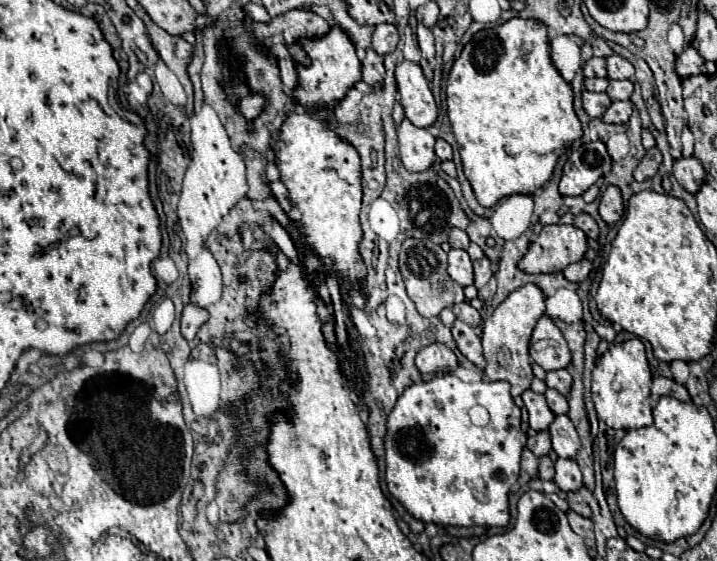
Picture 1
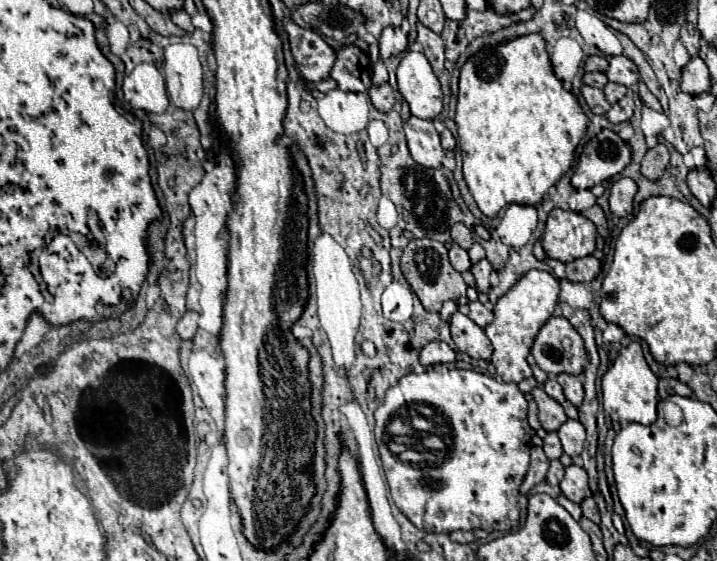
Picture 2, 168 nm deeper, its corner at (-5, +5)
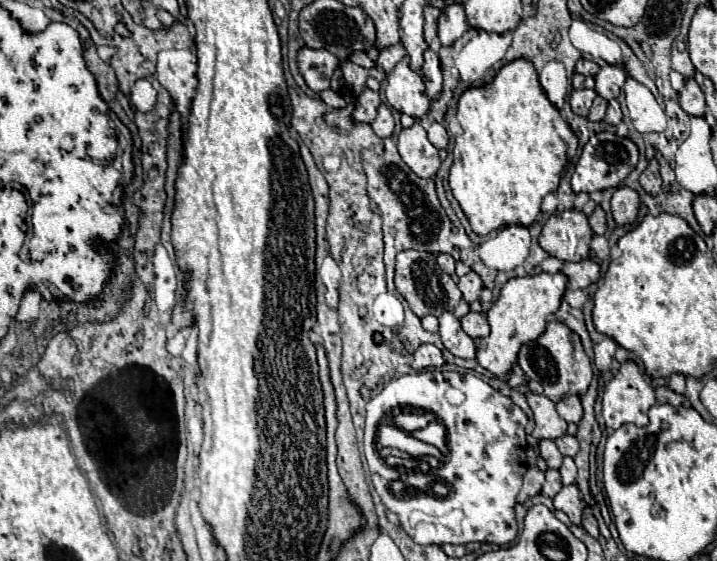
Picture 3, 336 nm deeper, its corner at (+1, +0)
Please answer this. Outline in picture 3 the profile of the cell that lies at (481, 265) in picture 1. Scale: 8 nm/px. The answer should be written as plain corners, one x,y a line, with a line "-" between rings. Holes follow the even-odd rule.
470,271
468,275
460,277
460,281
458,281
458,289
462,291
462,297
464,297
468,303
472,303
472,301
480,299
480,291
482,291
482,279
478,277
478,273

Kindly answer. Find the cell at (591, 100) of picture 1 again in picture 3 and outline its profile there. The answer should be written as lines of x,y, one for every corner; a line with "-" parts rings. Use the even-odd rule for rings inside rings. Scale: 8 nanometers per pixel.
580,89
580,91
574,91
570,95
570,105
572,105
572,111
580,117
586,117
590,113
590,107
592,107
592,101
596,97
596,91
594,89

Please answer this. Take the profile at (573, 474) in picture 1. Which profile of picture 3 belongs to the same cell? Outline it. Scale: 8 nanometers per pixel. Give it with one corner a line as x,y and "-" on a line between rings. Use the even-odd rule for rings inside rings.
576,483
564,485
564,487
560,489
560,493
554,497
554,507
560,509
560,511
564,511
574,525
580,525
584,503
582,503
582,499
580,499
580,489
578,489
578,485
576,485

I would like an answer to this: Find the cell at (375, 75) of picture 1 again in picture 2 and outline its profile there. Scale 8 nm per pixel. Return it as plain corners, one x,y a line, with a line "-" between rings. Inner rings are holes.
388,82
382,84
382,86
372,86
368,90
368,96
370,96
370,100
372,100
372,104
374,104
374,108
378,112
384,112
386,114
394,106
394,94
392,94
392,88
390,88

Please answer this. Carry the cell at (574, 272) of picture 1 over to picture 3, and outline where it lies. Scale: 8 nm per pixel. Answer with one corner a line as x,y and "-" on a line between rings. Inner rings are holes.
584,259
578,263
564,263
562,273
568,277
566,289
584,289
600,279
600,267
592,259

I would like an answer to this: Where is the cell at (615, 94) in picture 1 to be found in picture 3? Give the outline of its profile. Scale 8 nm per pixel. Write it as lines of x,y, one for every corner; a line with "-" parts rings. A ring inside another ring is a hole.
598,95
598,97
594,99
594,103
592,103
592,109
590,109
588,119
590,119
590,121
602,121
604,115
606,115
606,109
608,109
608,101

